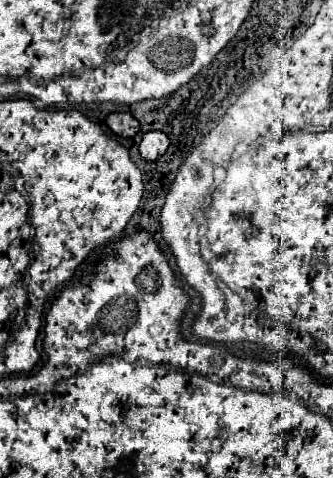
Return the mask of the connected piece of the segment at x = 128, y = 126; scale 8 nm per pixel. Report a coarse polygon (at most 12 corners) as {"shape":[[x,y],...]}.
{"shape":[[113,112],[105,124],[115,136],[133,138],[139,122],[129,112]]}

